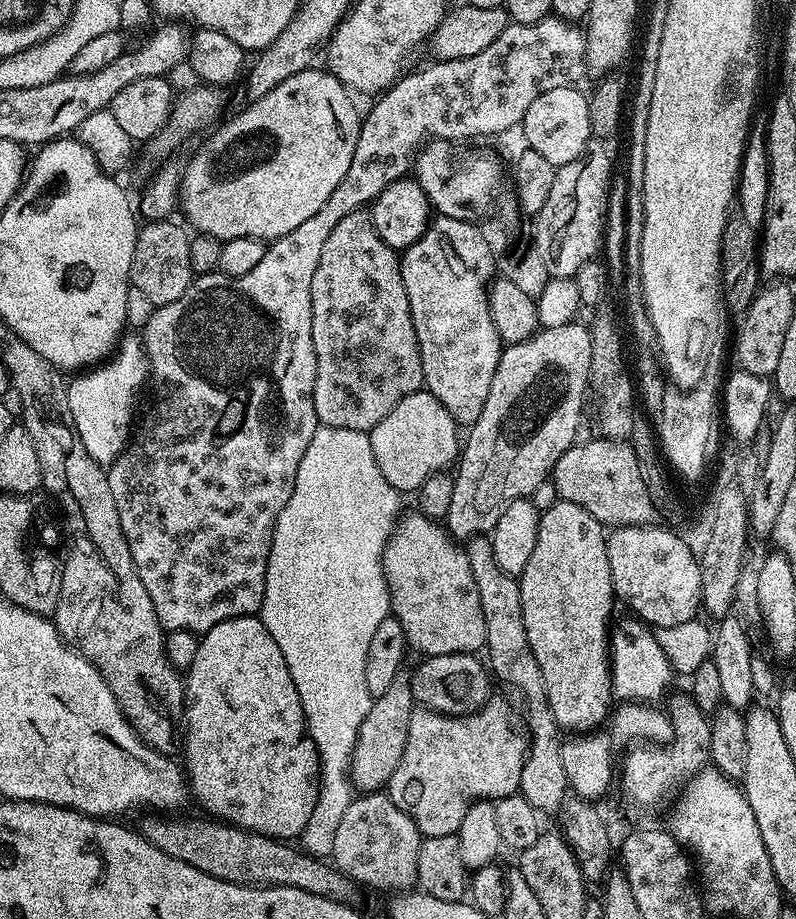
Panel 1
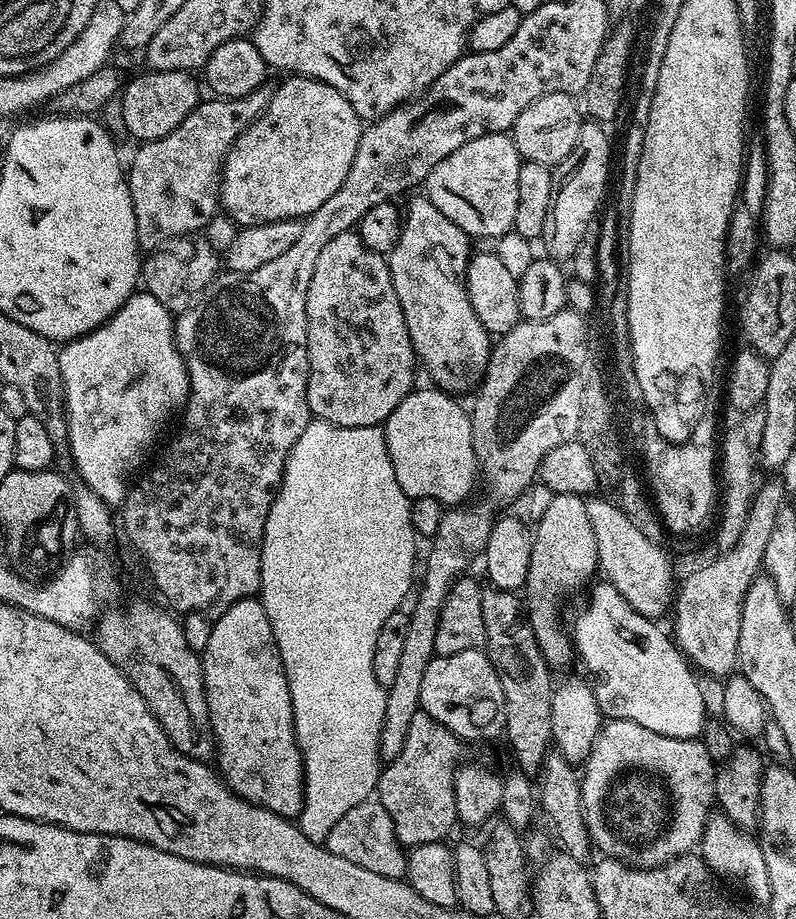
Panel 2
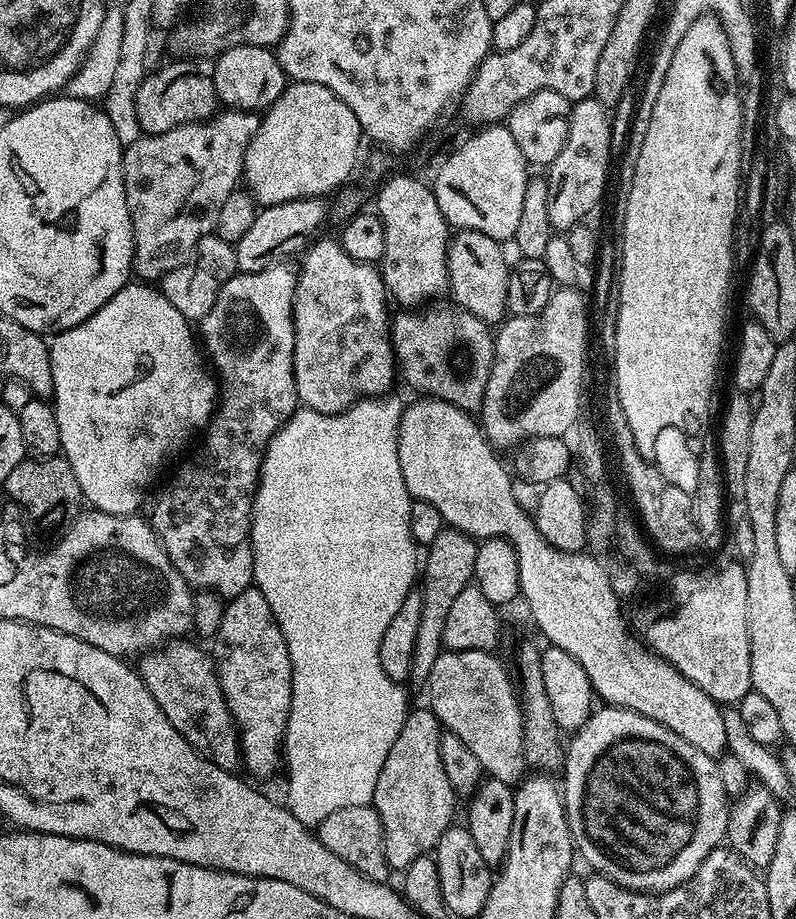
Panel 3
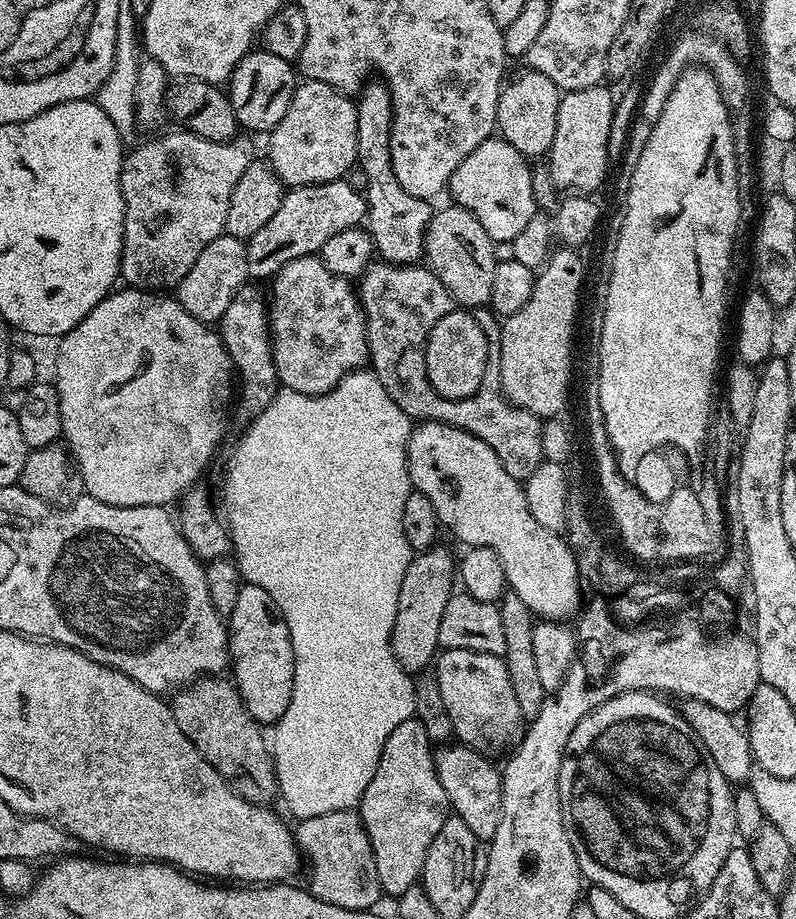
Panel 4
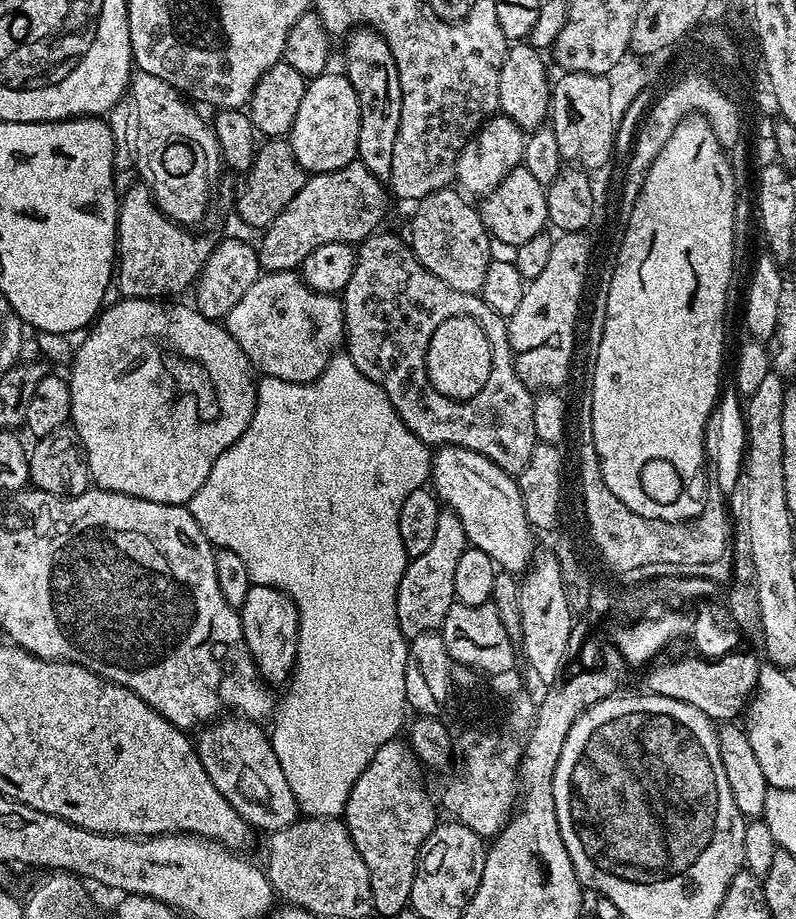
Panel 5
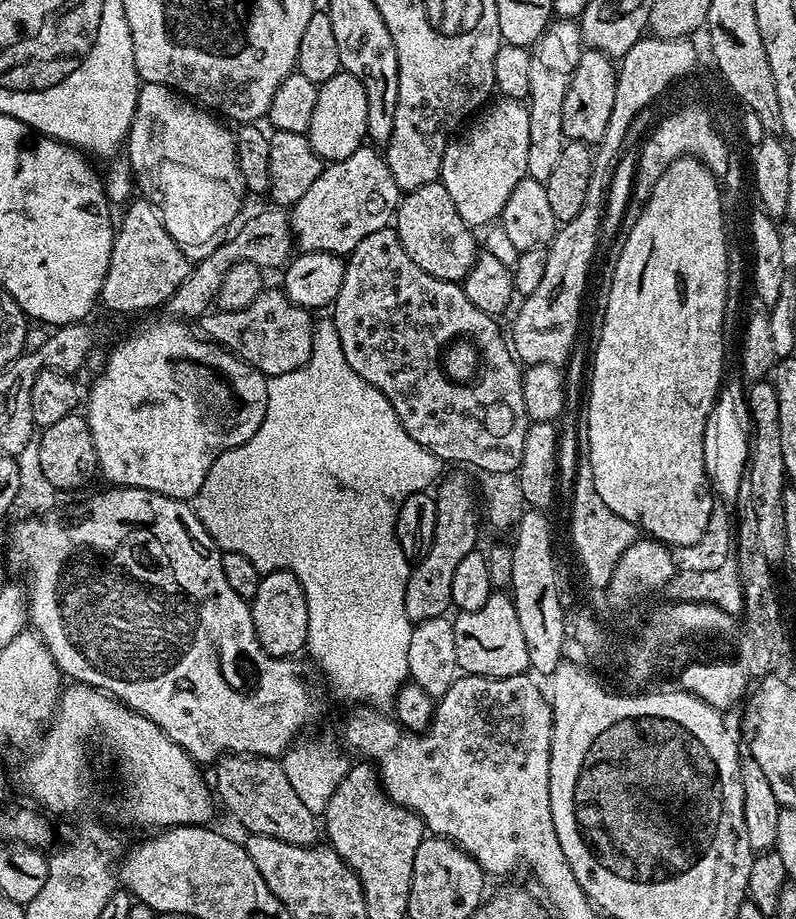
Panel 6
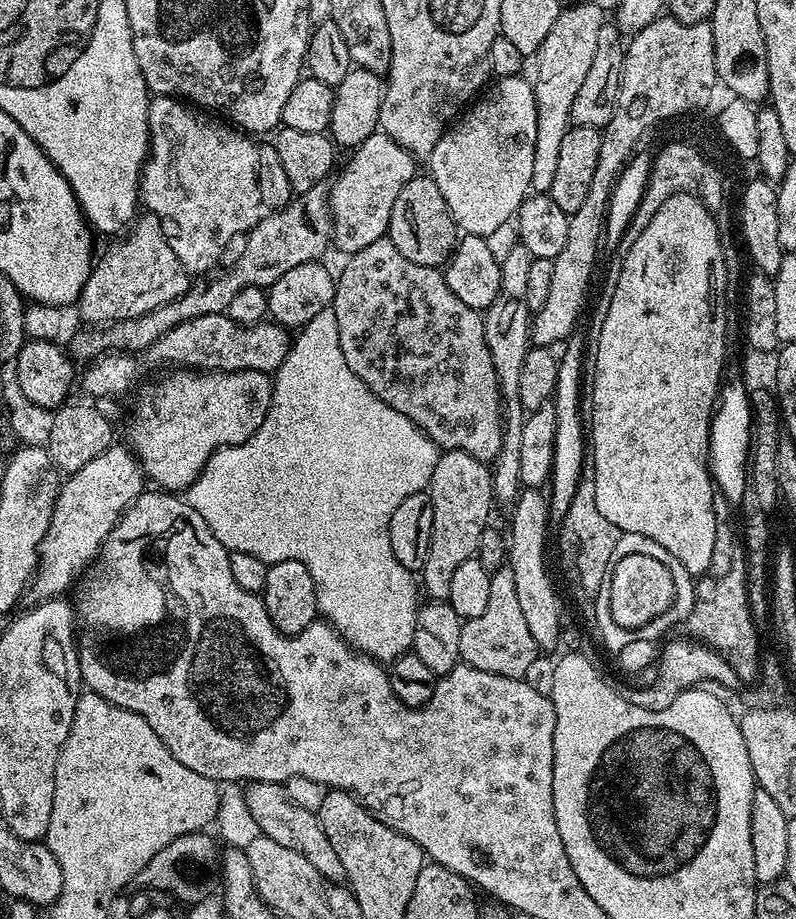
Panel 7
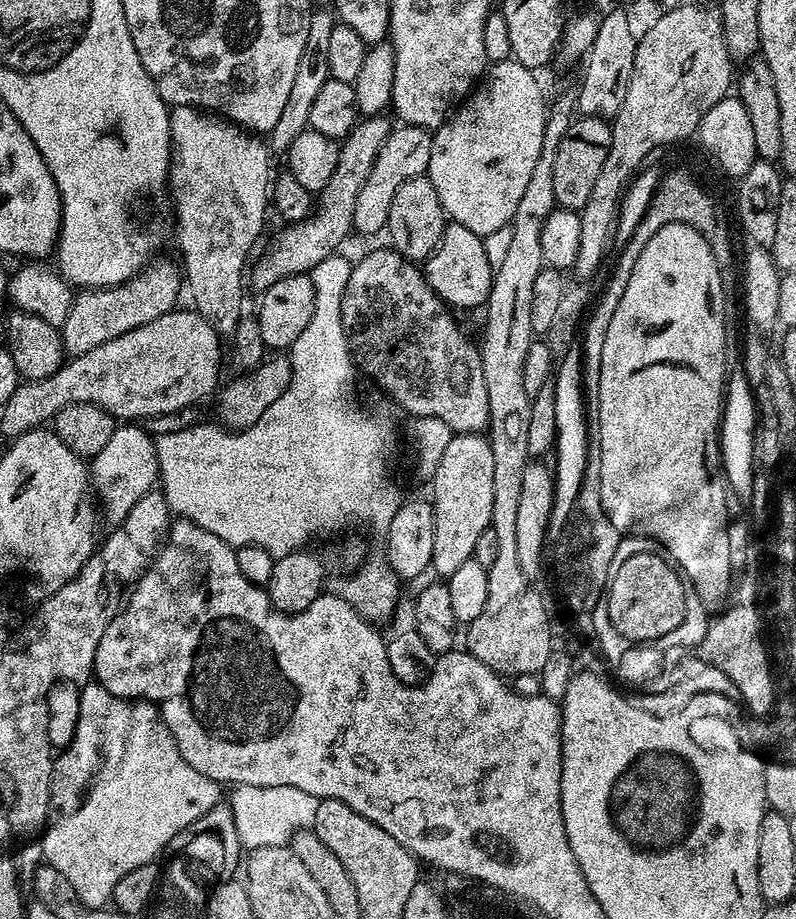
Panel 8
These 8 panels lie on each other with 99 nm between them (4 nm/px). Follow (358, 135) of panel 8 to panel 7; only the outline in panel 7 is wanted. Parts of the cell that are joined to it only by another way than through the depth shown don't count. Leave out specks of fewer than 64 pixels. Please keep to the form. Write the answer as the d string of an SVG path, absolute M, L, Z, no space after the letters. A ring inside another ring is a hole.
M324 184L314 186L310 190L299 193L285 208L277 208L264 214L257 224L248 232L244 241L244 249L240 252L240 257L236 260L236 268L232 268L229 272L224 272L221 276L209 275L208 281L204 278L197 279L195 282L189 283L188 289L184 291L178 298L174 298L174 302L166 302L166 306L158 306L158 310L150 310L150 314L142 314L138 318L128 318L119 320L107 326L84 326L81 332L76 332L72 336L72 341L66 344L66 351L73 361L91 362L98 360L102 356L112 354L144 354L150 346L154 346L154 342L158 342L158 338L162 338L166 334L170 334L170 330L174 330L174 326L182 326L182 322L190 322L194 318L202 318L206 314L218 314L219 312L227 313L230 306L230 298L234 298L234 294L240 288L262 288L269 289L274 282L278 282L278 278L282 278L282 274L286 274L286 270L294 270L294 266L302 266L302 262L310 262L311 260L320 260L323 252L327 250L328 244L333 243L332 239L332 208L328 204L329 189Z

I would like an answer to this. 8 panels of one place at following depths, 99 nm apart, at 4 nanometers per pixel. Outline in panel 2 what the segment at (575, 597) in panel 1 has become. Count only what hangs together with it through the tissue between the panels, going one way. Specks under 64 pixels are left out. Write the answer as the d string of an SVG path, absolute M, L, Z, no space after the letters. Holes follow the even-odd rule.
M570 494L553 495L546 514L535 521L530 554L530 570L526 593L526 615L532 623L538 646L544 660L553 669L559 670L574 660L574 645L571 635L560 629L560 603L564 596L576 592L584 583L587 585L600 568L598 543L595 541L594 528L584 505L585 497Z

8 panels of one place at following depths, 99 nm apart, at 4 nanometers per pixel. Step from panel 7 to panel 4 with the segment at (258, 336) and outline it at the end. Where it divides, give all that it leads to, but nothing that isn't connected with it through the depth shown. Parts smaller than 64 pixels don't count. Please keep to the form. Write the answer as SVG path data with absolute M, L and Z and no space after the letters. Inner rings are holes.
M313 254L291 260L276 273L271 284L272 357L277 381L287 391L307 396L325 396L336 389L344 376L361 371L369 363L368 325L364 323L364 310L357 289L349 277L334 274L321 262L319 255Z

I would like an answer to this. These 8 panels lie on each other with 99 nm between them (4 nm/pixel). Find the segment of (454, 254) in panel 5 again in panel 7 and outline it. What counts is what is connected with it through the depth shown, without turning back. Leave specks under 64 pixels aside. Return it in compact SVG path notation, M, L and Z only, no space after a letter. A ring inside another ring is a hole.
M417 174L413 176L410 182L406 182L406 186L402 186L402 190L394 202L394 210L390 210L390 222L388 223L386 238L390 242L394 242L398 254L410 258L410 262L418 262L418 266L440 268L447 265L448 259L456 250L458 229L450 210L446 206L446 198L442 198L442 190L438 190L438 186L432 181L431 175Z

